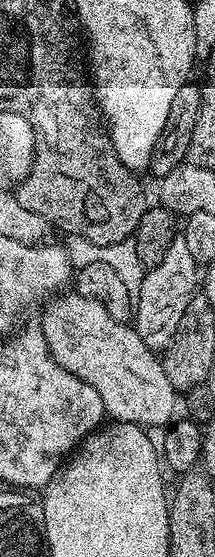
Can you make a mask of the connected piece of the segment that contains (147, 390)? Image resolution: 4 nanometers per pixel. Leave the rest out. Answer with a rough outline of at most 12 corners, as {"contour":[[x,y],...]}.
{"contour":[[71,293],[48,302],[51,357],[112,420],[176,418],[162,358],[134,326]]}

